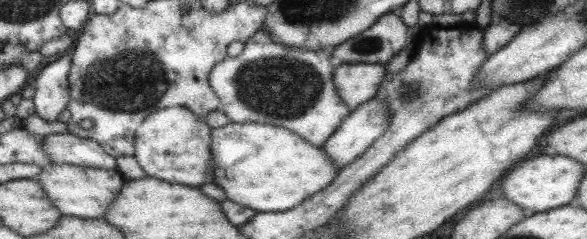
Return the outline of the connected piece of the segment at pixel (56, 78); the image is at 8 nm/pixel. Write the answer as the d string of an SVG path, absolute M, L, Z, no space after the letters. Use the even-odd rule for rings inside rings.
M69 53L47 65L36 79L38 91L34 102L38 114L51 122L61 120L61 114L71 107L73 56Z

